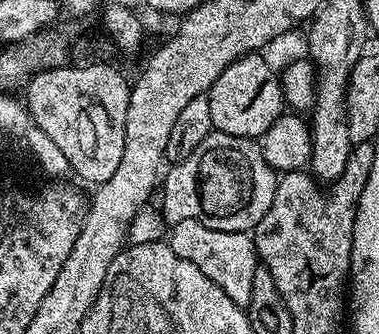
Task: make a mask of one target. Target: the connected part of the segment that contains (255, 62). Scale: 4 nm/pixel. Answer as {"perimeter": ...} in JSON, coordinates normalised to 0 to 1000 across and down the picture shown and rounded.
{"perimeter":[[[649,162],[604,192],[541,284],[559,380],[580,401],[691,416],[694,401],[749,338],[739,225],[681,162]]]}

